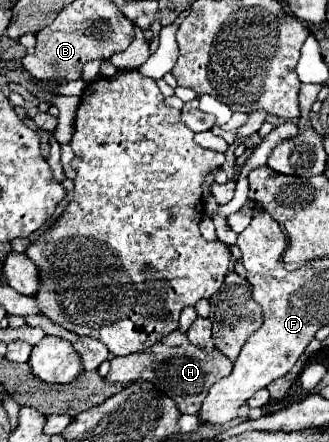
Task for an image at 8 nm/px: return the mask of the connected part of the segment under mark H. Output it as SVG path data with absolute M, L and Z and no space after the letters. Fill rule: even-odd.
M175 330L169 336L165 336L163 342L153 344L147 352L115 356L111 360L111 370L105 376L105 380L109 384L119 382L123 386L131 386L135 382L155 382L155 376L157 376L159 390L163 390L171 400L175 400L181 414L197 414L209 388L217 380L229 376L231 370L233 370L233 362L227 360L221 352L217 350L203 352L201 348L195 348L189 344L187 334L179 334L179 330Z

